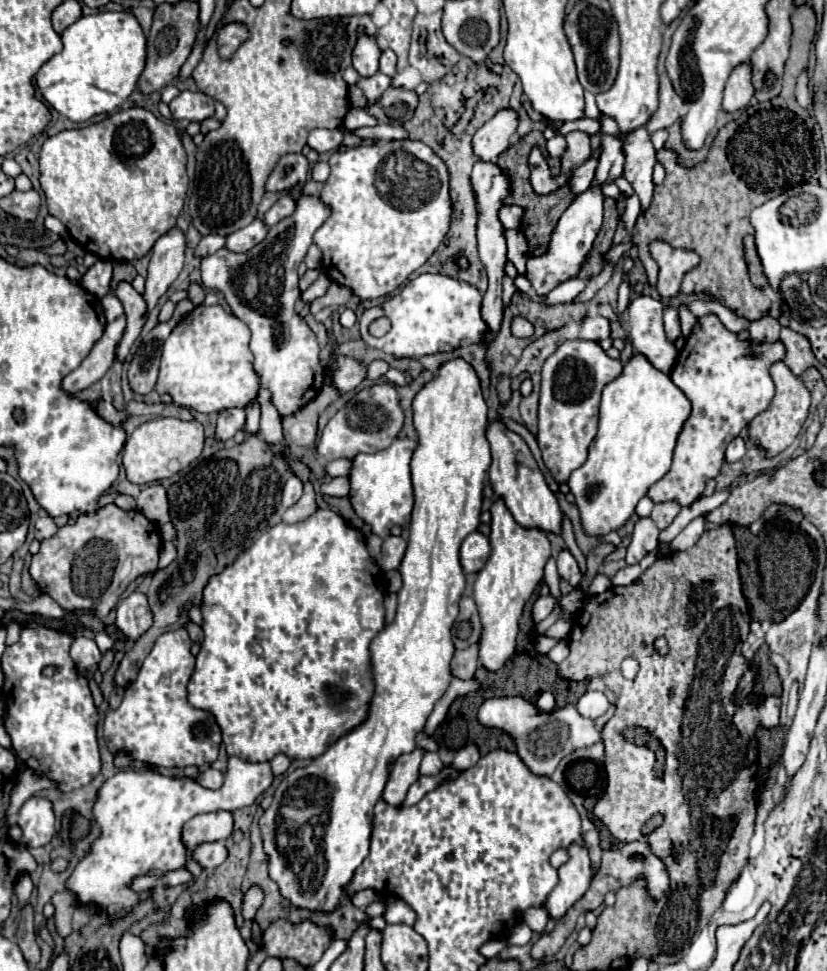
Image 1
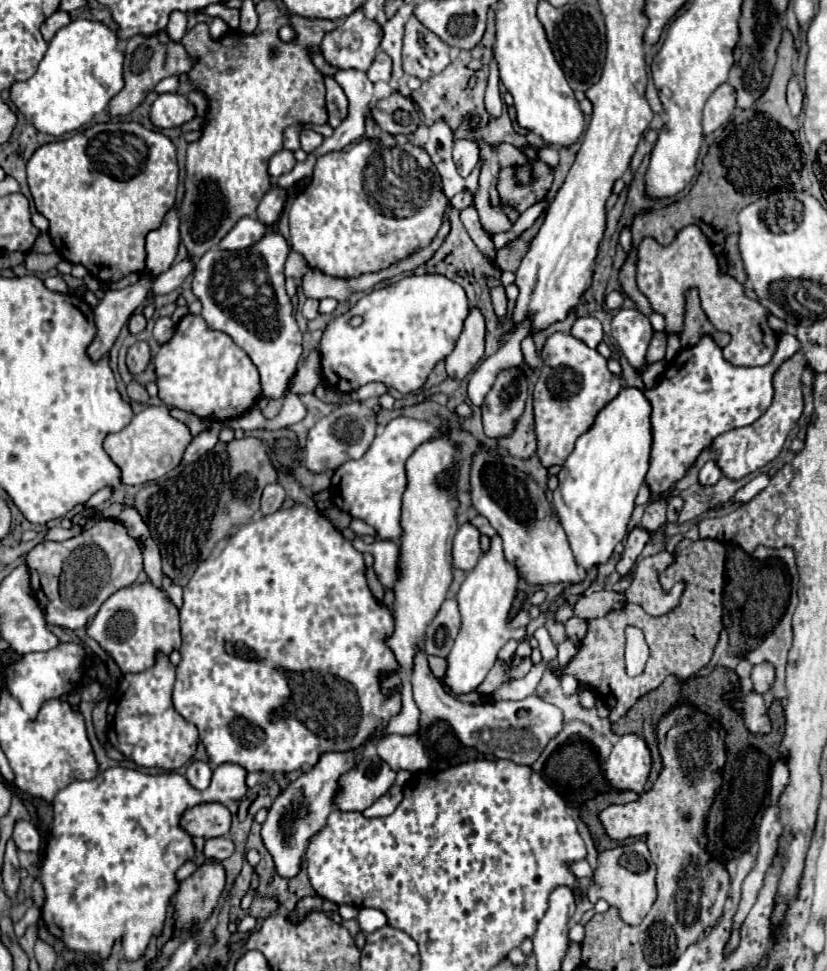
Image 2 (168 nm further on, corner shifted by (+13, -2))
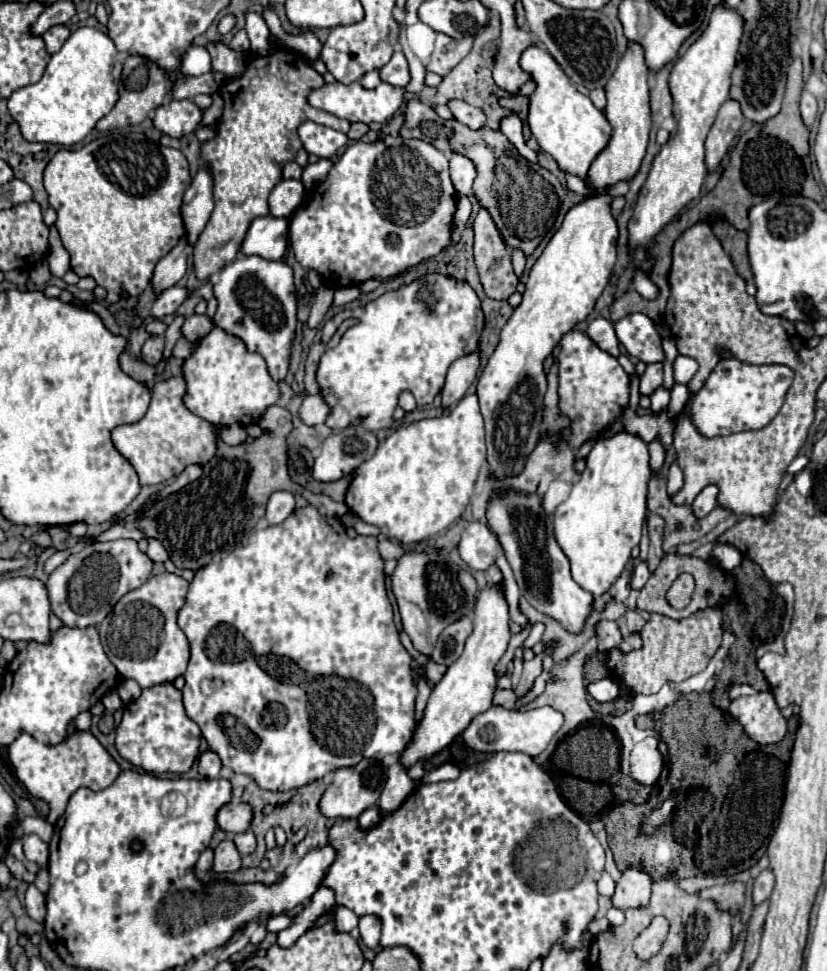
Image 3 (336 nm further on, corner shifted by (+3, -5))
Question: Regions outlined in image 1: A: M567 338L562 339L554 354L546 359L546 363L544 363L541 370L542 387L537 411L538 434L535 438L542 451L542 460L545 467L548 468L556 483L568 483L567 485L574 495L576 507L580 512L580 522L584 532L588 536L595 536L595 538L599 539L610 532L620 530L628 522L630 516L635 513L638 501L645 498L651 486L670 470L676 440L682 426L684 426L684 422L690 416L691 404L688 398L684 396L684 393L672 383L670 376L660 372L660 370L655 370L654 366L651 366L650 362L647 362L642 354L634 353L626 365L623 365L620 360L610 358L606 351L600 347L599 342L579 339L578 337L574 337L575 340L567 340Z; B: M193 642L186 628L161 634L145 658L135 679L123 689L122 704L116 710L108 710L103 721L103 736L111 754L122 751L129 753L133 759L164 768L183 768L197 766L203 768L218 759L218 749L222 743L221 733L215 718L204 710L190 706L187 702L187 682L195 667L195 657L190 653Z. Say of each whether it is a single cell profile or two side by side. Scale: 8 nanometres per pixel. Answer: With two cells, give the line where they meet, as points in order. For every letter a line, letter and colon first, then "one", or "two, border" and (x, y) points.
A: two, border (623, 365), (621, 372), (601, 390), (597, 430), (587, 448), (585, 460), (567, 481)
B: one

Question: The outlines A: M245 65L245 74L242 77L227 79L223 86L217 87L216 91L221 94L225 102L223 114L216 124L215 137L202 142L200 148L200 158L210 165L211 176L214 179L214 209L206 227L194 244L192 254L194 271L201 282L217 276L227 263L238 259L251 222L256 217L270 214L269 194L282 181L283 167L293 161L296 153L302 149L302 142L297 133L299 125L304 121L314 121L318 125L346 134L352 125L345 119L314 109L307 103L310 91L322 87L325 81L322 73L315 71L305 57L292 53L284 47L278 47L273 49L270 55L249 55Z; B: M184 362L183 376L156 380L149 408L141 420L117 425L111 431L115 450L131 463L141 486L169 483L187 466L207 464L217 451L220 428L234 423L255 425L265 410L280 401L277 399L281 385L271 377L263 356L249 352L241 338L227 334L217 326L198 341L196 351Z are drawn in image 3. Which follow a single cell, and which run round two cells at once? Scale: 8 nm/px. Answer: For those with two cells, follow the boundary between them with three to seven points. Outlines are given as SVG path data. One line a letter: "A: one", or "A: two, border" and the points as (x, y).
A: one
B: two, border (183, 375), (186, 383), (183, 403), (195, 414), (220, 427)

